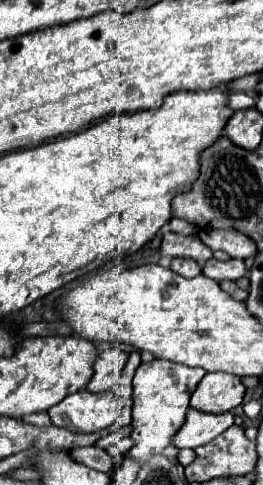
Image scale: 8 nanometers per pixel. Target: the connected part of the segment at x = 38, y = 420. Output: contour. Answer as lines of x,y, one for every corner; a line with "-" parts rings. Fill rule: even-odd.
34,412
34,414
28,414
28,416
24,416
22,418
26,424
32,424
32,426
50,426
52,422
50,422
50,418
48,418
48,414
46,412

